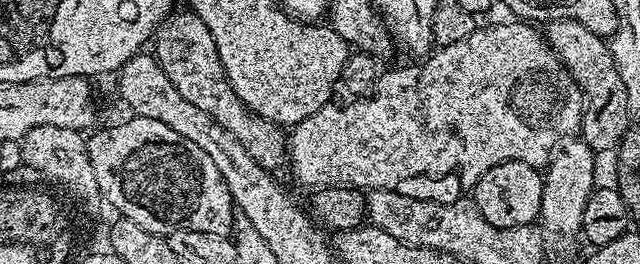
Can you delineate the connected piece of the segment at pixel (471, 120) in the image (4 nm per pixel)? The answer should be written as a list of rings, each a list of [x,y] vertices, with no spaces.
[[[513,22],[517,24],[493,24],[490,28],[477,26],[469,37],[445,47],[438,47],[424,57],[425,65],[420,68],[413,64],[410,68],[393,68],[390,72],[382,71],[377,77],[377,87],[368,96],[350,99],[350,104],[330,102],[324,104],[311,118],[303,118],[303,122],[292,125],[287,136],[287,164],[293,167],[293,176],[309,190],[319,188],[356,188],[372,190],[375,188],[396,189],[404,180],[413,180],[416,176],[449,176],[454,172],[461,179],[465,190],[471,190],[491,170],[491,166],[499,166],[503,162],[527,162],[533,168],[540,169],[548,165],[550,156],[557,150],[558,144],[576,137],[581,130],[581,119],[585,109],[585,96],[580,86],[573,80],[573,75],[565,69],[556,51],[540,31],[536,32],[529,22]]]

